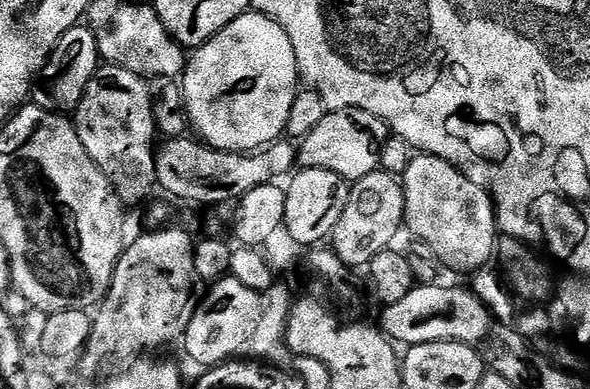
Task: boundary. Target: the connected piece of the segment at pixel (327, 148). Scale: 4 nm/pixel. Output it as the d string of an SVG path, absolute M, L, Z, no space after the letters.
M347 109L326 112L321 123L300 142L297 161L302 168L325 168L347 182L378 170L383 144L389 138L389 128L380 118L365 110Z

